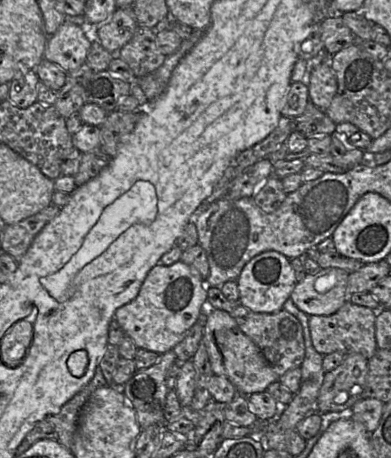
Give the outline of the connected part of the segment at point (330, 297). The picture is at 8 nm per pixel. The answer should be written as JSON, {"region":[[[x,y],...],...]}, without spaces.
{"region":[[[324,268],[296,283],[290,298],[308,316],[332,315],[347,300],[349,273],[340,268]]]}

